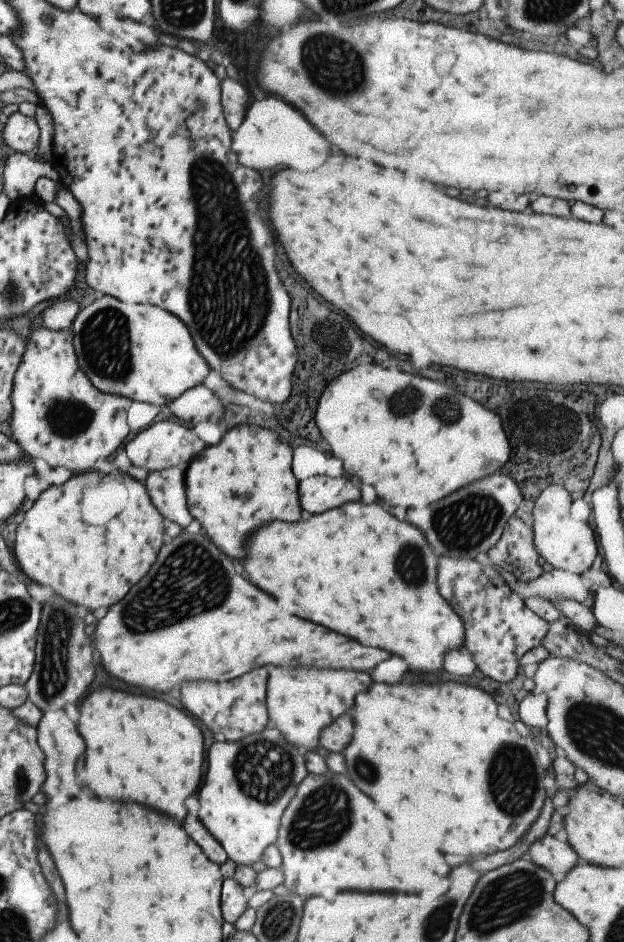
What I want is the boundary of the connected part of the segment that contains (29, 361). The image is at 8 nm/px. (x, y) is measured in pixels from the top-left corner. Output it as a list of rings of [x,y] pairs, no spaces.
[[[35,323],[30,326],[30,338],[23,343],[22,362],[14,374],[11,436],[33,460],[64,466],[74,474],[92,471],[98,458],[116,452],[130,434],[127,409],[132,401],[100,392],[90,382],[78,364],[71,328],[56,332]]]

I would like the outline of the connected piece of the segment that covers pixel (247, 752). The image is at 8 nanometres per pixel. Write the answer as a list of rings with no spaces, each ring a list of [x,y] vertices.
[[[272,722],[258,734],[242,738],[240,742],[216,742],[208,752],[208,772],[204,786],[200,790],[200,822],[208,828],[208,832],[222,845],[227,857],[238,866],[252,866],[262,860],[264,850],[274,845],[280,830],[280,820],[296,794],[298,784],[306,778],[303,752],[286,744],[284,736],[276,730]]]

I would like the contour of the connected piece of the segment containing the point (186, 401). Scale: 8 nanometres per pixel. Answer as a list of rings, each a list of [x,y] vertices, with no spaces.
[[[198,385],[174,398],[168,407],[176,420],[190,422],[194,427],[204,420],[216,422],[224,418],[224,404],[218,398],[212,389]]]

